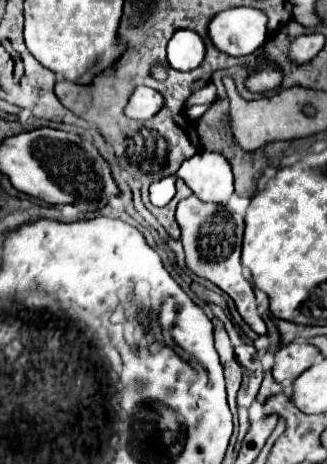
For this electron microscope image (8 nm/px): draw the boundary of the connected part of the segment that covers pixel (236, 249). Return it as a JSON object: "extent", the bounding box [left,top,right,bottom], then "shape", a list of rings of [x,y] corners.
{"extent":[177,196,267,336],"shape":[[[189,196],[177,206],[177,222],[181,226],[181,242],[185,248],[187,268],[201,278],[207,278],[223,292],[227,292],[241,318],[261,336],[267,334],[263,318],[257,314],[257,302],[253,286],[241,274],[241,238],[243,238],[243,218],[229,212],[225,206],[205,204],[197,196]]]}

